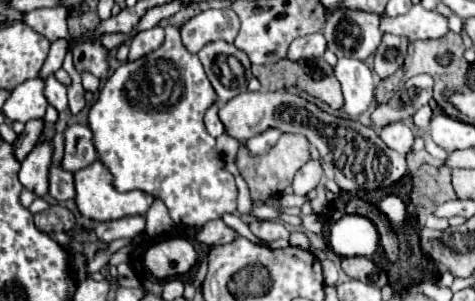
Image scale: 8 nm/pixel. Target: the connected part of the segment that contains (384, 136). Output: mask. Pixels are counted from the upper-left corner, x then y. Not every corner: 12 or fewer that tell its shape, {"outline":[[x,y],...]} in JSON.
{"outline":[[403,122],[379,132],[391,150],[411,152],[413,130]]}

